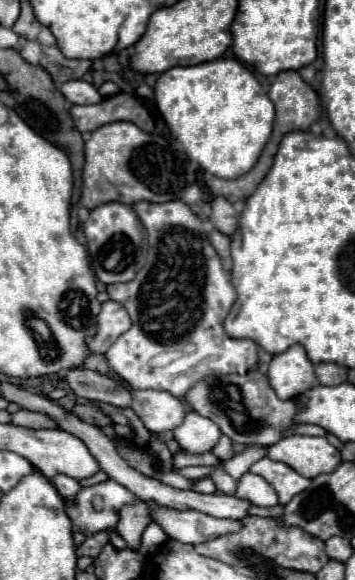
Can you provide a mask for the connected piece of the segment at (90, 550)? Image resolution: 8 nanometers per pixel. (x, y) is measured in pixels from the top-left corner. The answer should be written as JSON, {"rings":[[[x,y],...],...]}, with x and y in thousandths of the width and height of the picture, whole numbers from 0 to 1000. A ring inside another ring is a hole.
{"rings":[[[304,914],[270,917],[270,921],[248,924],[231,941],[220,941],[214,955],[220,955],[220,959],[259,959],[259,962],[270,962],[270,959],[287,952],[293,938],[304,938],[304,934],[310,934],[310,917],[304,917]]]}

